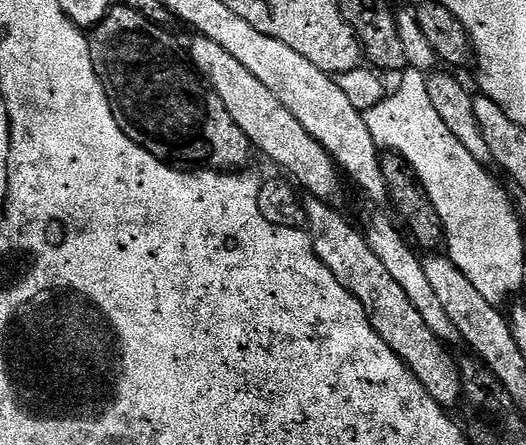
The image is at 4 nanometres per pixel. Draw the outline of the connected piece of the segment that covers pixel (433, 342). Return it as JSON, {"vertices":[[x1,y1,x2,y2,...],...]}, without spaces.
{"vertices":[[309,195,304,202,304,209,308,215,307,231,312,237,312,245,322,258,322,262,342,282,358,302,366,310,374,330,394,350,404,364,408,365,414,375,426,386,426,394,434,398,446,410,451,409,451,404,459,405,464,395,464,383,460,377,460,364,451,356,449,345,439,340,426,326,422,314,414,310,410,298,406,298,406,290,398,286,390,270,382,266,382,258,374,254,374,250,368,245,368,237,360,232,340,213,339,207,322,202,318,198]]}

